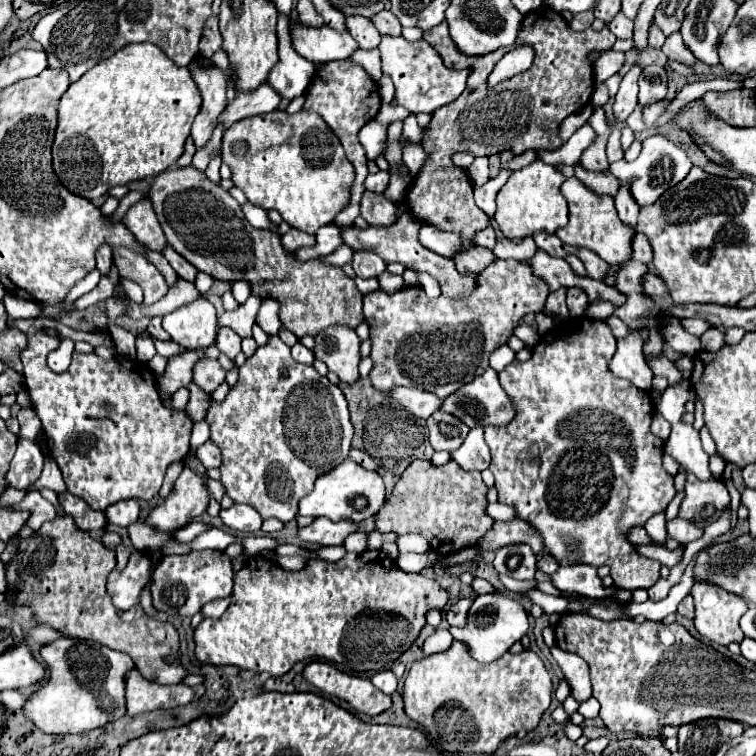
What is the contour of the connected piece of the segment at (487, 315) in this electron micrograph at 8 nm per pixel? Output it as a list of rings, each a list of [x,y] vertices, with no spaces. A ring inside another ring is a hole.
[[[495,259],[479,277],[477,289],[467,299],[449,299],[439,295],[437,299],[429,299],[423,287],[403,287],[401,291],[389,295],[383,289],[371,291],[363,295],[363,315],[369,323],[369,339],[371,339],[371,359],[373,369],[369,379],[375,389],[389,391],[391,387],[417,387],[425,389],[437,397],[447,397],[449,393],[457,391],[461,385],[473,381],[489,367],[489,355],[505,345],[519,323],[519,319],[527,313],[541,313],[545,311],[547,299],[547,285],[533,277],[533,271],[527,263],[509,259],[501,261]]]

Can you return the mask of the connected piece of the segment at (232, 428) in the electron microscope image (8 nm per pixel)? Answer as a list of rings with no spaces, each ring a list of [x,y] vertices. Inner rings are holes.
[[[269,335],[269,341],[247,359],[239,371],[239,381],[231,387],[225,401],[209,399],[205,421],[211,429],[211,441],[221,449],[219,471],[225,493],[235,503],[257,509],[263,519],[277,517],[283,523],[295,519],[297,503],[313,489],[315,479],[347,459],[353,437],[343,391],[329,383],[327,377],[321,377],[315,367],[297,363],[291,357],[291,349],[277,335]]]

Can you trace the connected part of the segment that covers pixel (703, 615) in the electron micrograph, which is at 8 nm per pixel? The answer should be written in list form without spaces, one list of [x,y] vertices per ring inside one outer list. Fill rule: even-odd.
[[[695,581],[691,595],[695,599],[695,627],[701,637],[717,645],[743,641],[739,619],[747,611],[747,603],[741,597],[699,581]]]

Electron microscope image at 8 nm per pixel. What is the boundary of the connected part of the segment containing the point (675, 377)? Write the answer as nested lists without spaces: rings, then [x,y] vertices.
[[[661,355],[661,357],[653,357],[651,363],[647,363],[647,365],[649,365],[649,369],[653,371],[653,375],[667,377],[670,385],[676,384],[682,380],[681,373],[676,369],[675,365],[665,357],[665,355]]]

